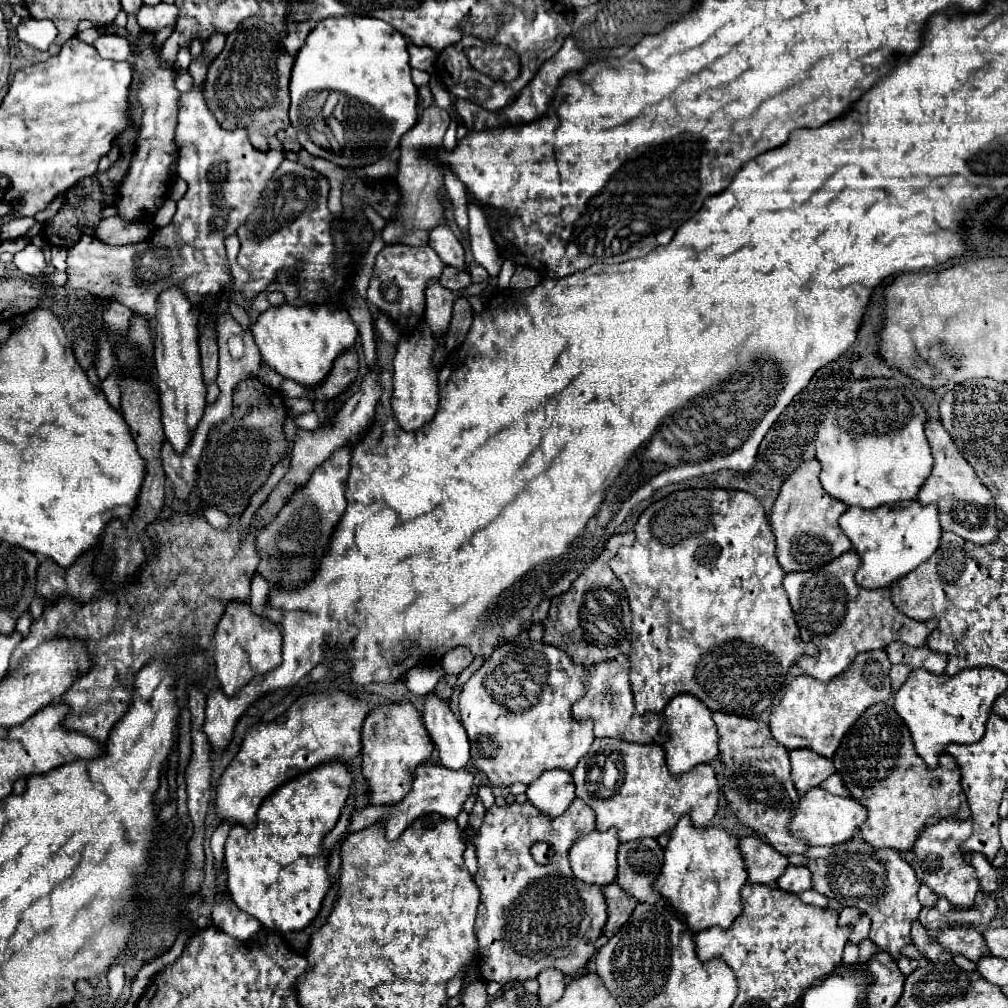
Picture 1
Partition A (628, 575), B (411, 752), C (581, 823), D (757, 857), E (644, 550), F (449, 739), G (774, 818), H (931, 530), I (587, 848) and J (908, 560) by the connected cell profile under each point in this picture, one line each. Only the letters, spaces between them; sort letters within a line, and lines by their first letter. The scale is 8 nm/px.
A E
B
C
D
F
G
H J
I

